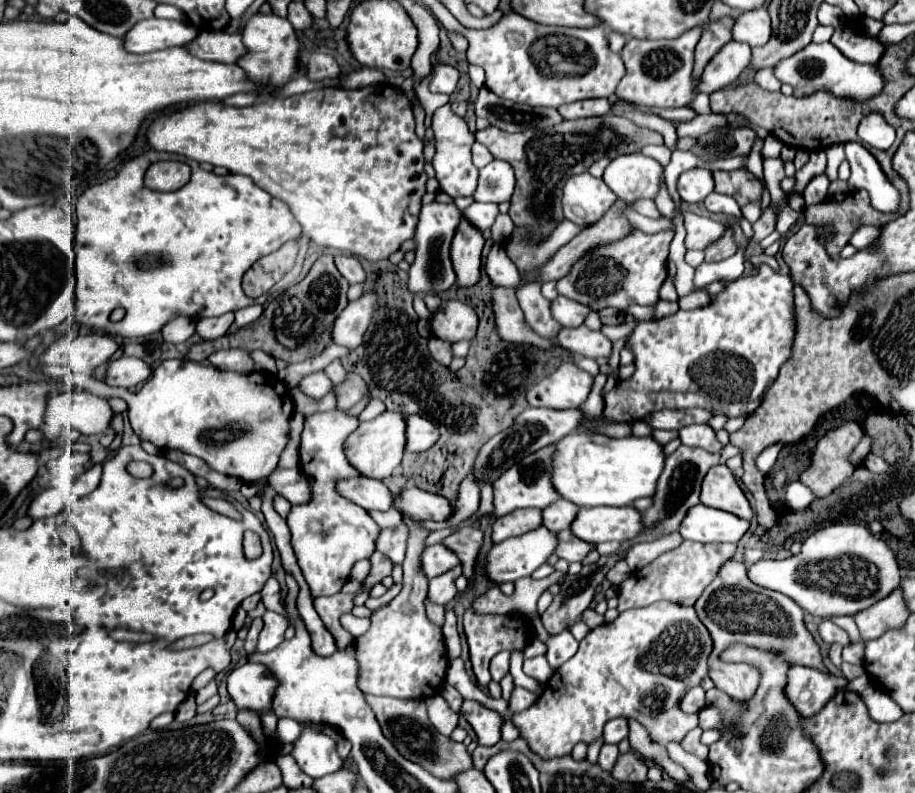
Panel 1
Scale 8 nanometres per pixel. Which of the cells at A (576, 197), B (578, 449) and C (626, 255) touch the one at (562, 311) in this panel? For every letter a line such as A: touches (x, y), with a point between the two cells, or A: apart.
A: apart
B: apart
C: touches (576, 301)

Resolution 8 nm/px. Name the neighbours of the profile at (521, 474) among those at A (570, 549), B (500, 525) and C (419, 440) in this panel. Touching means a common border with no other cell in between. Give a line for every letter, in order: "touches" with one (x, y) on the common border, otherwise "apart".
A: apart
B: touches (517, 509)
C: apart

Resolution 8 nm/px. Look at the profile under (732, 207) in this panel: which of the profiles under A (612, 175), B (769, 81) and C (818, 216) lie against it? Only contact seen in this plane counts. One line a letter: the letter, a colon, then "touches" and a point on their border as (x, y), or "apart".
A: apart
B: apart
C: apart

